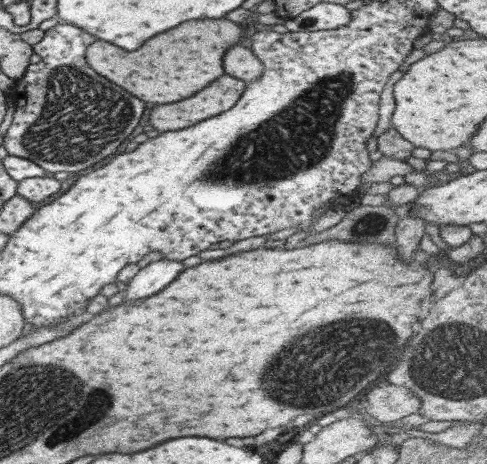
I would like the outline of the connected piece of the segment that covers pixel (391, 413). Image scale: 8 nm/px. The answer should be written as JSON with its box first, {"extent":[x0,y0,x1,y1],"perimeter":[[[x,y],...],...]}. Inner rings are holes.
{"extent":[364,382,420,422],"perimeter":[[[388,382],[378,384],[366,394],[368,406],[364,408],[366,418],[378,422],[394,422],[408,414],[418,413],[420,399],[406,389]]]}

